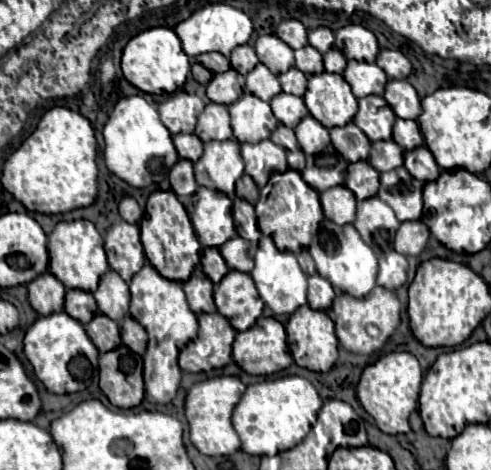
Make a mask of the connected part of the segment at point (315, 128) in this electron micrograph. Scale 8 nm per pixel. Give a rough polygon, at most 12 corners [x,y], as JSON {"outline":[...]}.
{"outline":[[310,115],[294,133],[306,155],[330,145],[328,129]]}

